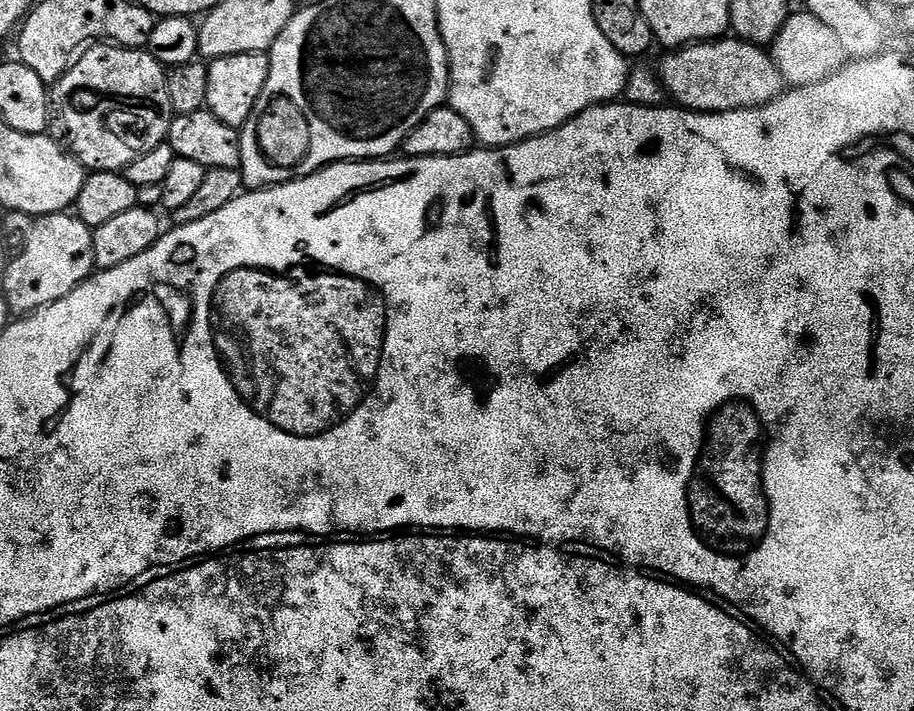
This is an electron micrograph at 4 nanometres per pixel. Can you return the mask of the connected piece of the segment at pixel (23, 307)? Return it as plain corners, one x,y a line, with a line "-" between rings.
68,210
36,217
30,242
26,242
26,250
15,253
3,269
2,290
13,313
31,314
50,306
66,298
66,294
73,292
83,280
93,275
96,263
92,233
93,229
84,225
79,216

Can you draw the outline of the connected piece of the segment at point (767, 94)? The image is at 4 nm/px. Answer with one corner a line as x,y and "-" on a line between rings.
721,38
715,42
701,42
667,53
668,57
658,67
662,87
669,97
673,96
679,107
689,112
733,112
739,108
760,108
775,100
785,91
784,79
778,66
763,47
746,44
735,38

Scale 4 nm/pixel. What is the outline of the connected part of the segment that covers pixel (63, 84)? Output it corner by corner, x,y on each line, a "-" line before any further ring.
100,42
95,46
88,46
79,53
78,59
69,67
68,71
56,81
54,85
54,116
60,119
60,128
64,131
64,136
68,139
67,147
73,156
84,165
85,169
93,172
123,172
142,154
150,154
154,146
165,143
168,138
168,127
172,125
174,115
170,106
170,98
166,90
166,68
156,61
146,50
137,50
134,48
122,48
111,42

